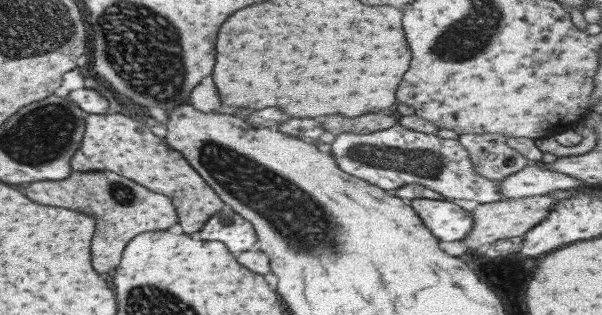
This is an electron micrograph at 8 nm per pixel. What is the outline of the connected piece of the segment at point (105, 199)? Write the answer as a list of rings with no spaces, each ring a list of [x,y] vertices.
[[[110,171],[76,172],[62,181],[30,183],[24,187],[24,197],[28,197],[38,205],[74,209],[90,217],[94,217],[98,211],[98,223],[90,243],[90,253],[94,253],[90,255],[90,261],[96,273],[106,273],[114,269],[120,261],[122,249],[136,233],[167,230],[177,222],[176,212],[169,197],[148,191],[140,185],[134,185],[134,181],[128,181],[126,177],[120,177]]]

